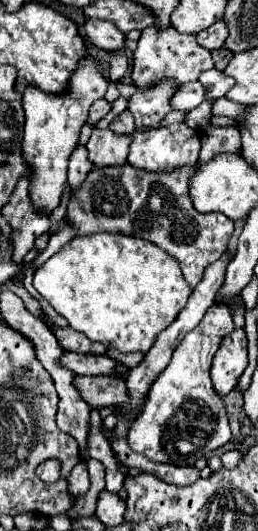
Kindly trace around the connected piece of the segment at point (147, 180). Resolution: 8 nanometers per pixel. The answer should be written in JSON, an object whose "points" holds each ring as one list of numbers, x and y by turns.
{"points":[[130,164,104,170,94,168,68,204,68,222,80,236,114,232,154,242,178,260,186,282,194,288,206,266,226,252,234,224,224,214,198,214,198,210,194,210,188,196,192,174,194,168,178,170,178,174,146,174,146,170,134,170]]}

